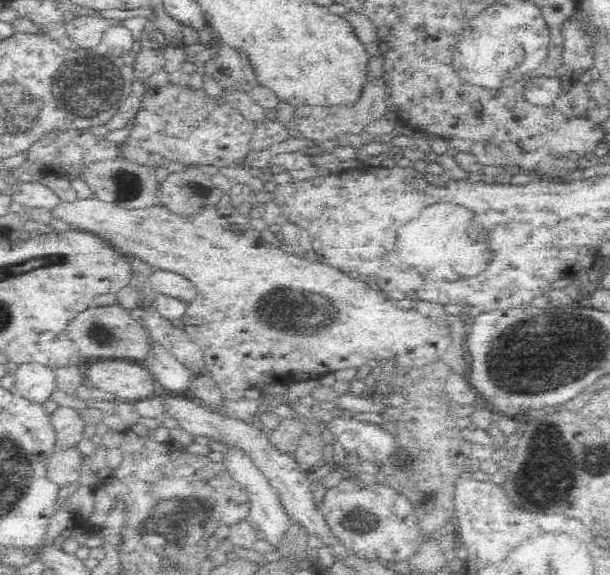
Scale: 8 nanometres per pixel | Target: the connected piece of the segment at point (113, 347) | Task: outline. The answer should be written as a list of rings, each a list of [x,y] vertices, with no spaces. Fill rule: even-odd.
[[[119,302],[99,307],[91,305],[73,318],[67,327],[67,333],[83,359],[90,357],[93,360],[103,358],[142,363],[153,355],[155,340],[138,316]]]

